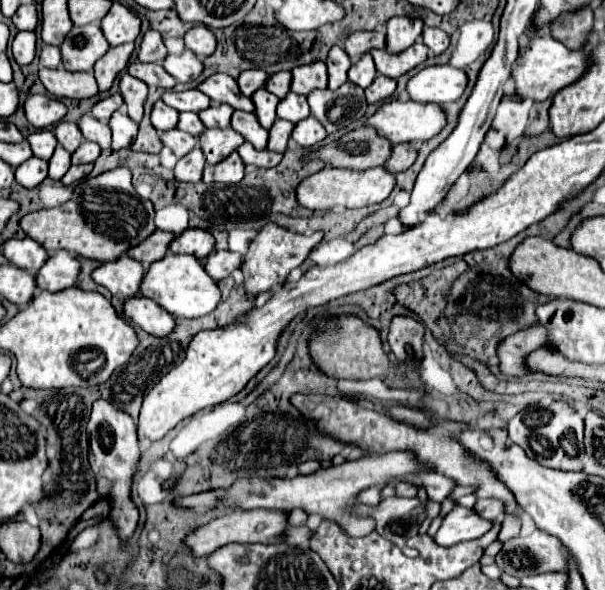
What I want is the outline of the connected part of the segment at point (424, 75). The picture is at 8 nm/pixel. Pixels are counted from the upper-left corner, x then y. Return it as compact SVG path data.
M426 66L416 76L412 76L406 84L406 92L416 102L428 104L446 104L454 102L462 96L466 88L466 74L464 70L444 66Z

